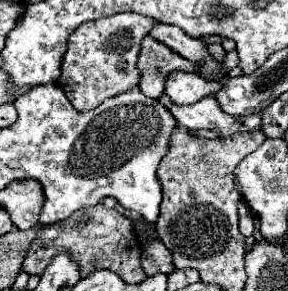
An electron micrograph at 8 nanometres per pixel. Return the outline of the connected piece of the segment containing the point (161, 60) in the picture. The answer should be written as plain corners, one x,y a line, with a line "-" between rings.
146,37
142,41
142,49
136,63
140,71
140,89
146,97
158,99
164,93
166,79
172,71
184,71
184,73
200,73
202,67
198,63
192,63
178,53
166,49
166,45
154,41
152,37

